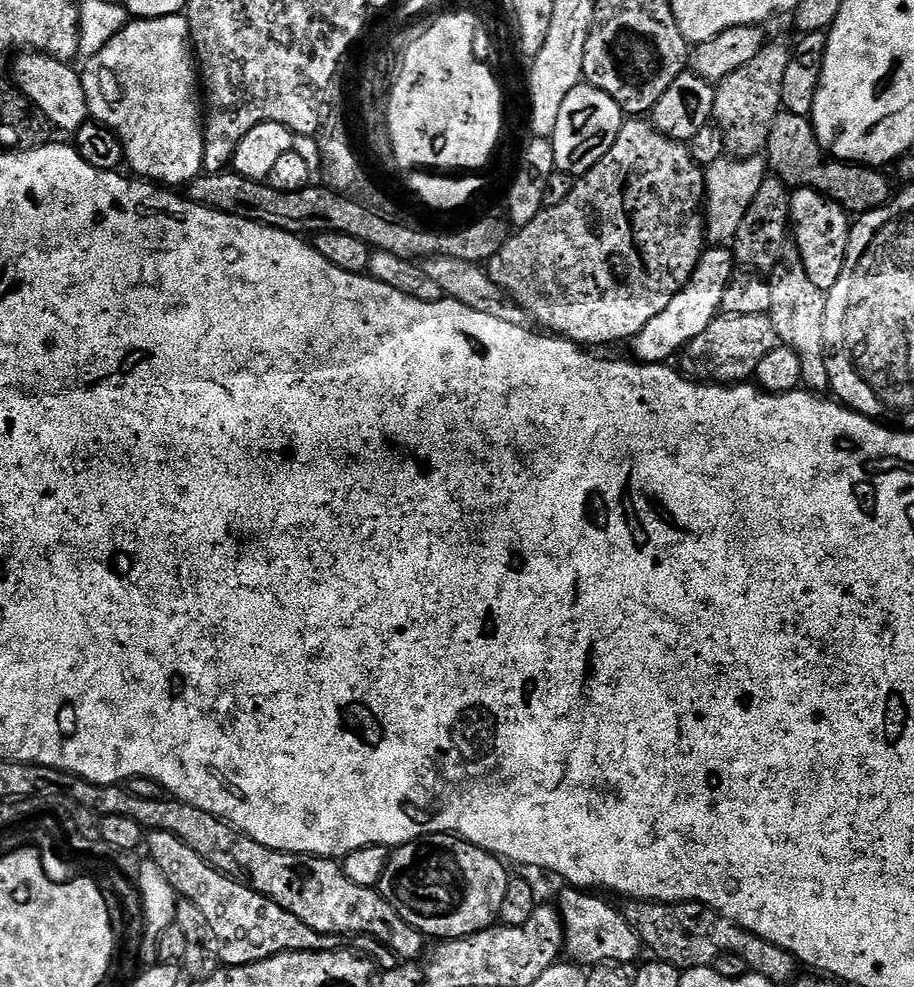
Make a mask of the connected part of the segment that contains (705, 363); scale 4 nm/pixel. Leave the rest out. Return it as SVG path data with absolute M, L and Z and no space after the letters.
M762 314L741 316L717 315L716 320L684 345L679 353L678 368L689 380L731 386L755 377L758 362L778 346L774 322Z

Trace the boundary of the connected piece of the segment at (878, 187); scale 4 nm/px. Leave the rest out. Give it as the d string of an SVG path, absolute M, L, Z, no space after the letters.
M783 110L774 118L774 126L770 130L766 164L771 175L777 176L789 189L813 188L815 192L820 192L835 204L843 206L849 214L872 212L888 203L894 192L894 188L888 185L887 178L880 173L883 171L847 160L837 160L828 155L818 142L811 119Z

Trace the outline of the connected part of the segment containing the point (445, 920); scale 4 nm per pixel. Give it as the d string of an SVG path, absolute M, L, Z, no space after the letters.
M426 836L423 840L399 845L389 855L386 874L382 874L378 891L384 895L386 902L390 902L390 906L394 906L403 920L410 922L410 926L424 933L425 937L436 936L437 941L463 940L465 936L473 936L475 932L486 930L497 923L510 879L510 872L504 867L506 864L501 857L482 850L468 840L461 840L459 836Z

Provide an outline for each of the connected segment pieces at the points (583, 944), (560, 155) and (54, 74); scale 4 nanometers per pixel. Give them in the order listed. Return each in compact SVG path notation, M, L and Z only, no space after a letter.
M564 890L558 903L560 921L564 923L564 946L566 956L569 961L575 962L580 966L591 966L593 964L623 964L631 965L631 960L641 959L642 945L638 934L626 922L623 911L619 907L611 908L604 900L599 900L599 895L593 894L588 890Z
M581 82L577 88L566 94L562 110L558 114L558 126L554 126L551 142L554 146L554 162L557 172L567 172L573 178L579 178L590 171L600 159L614 146L620 128L626 119L620 111L618 102L602 90L592 88L587 82Z
M31 50L21 51L10 64L11 83L20 89L20 93L26 99L34 102L34 106L43 110L48 121L52 123L53 129L60 131L61 128L68 134L75 134L90 120L86 90L80 81L80 72L72 67L71 63L55 60L52 56Z

